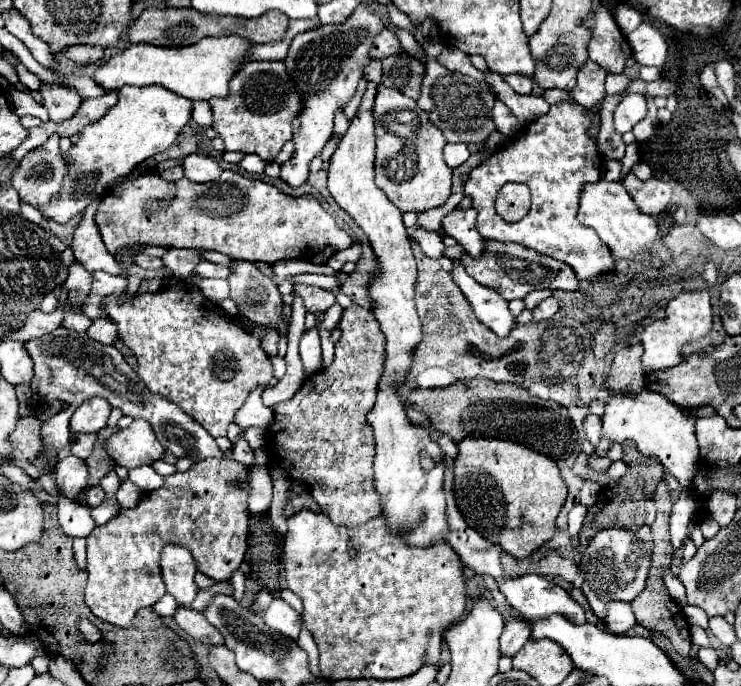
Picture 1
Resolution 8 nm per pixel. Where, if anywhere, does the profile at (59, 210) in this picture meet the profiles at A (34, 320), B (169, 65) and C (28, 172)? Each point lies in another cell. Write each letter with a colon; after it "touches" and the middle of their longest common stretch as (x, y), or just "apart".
A: apart
B: touches (159, 85)
C: touches (62, 185)

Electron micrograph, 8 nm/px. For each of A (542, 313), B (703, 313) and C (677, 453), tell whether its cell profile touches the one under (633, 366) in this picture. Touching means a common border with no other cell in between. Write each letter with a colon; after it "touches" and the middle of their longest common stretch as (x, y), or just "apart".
A: apart
B: touches (640, 358)
C: touches (628, 391)

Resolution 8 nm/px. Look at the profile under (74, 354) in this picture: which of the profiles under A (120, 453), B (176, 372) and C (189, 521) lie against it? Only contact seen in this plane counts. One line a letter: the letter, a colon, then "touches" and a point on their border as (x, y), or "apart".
A: touches (153, 430)
B: touches (175, 405)
C: touches (210, 458)

